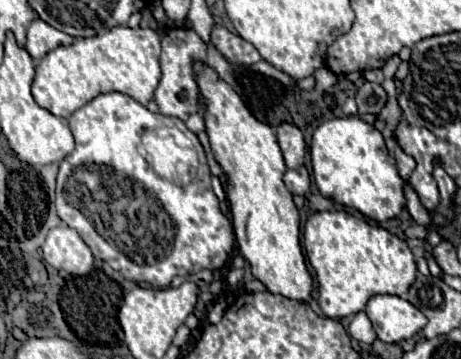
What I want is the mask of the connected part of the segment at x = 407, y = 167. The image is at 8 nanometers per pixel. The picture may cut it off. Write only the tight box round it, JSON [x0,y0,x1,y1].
[386,136,416,182]

